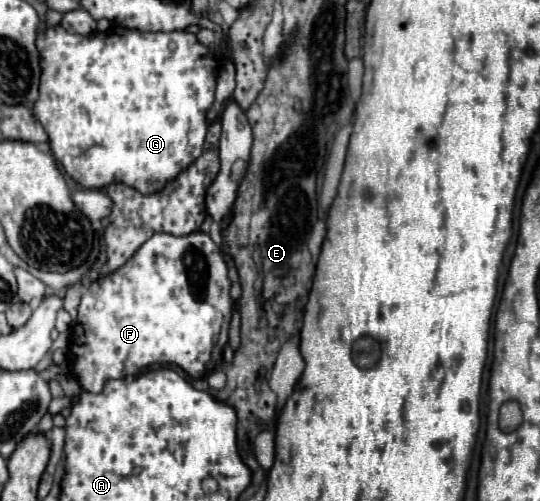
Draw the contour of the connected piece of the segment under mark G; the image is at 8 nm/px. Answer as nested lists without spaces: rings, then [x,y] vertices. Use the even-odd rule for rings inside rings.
[[[56,25],[36,37],[40,53],[40,95],[32,107],[42,123],[54,159],[86,189],[104,189],[110,183],[130,185],[144,195],[160,191],[202,155],[206,113],[214,103],[218,61],[216,55],[186,31],[152,33],[114,27],[106,33],[82,37]]]

